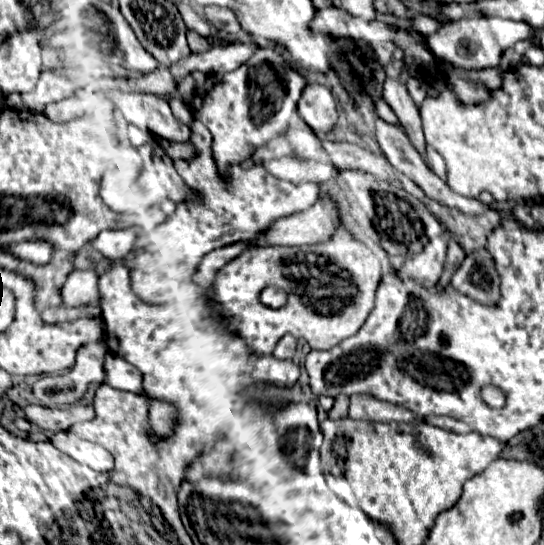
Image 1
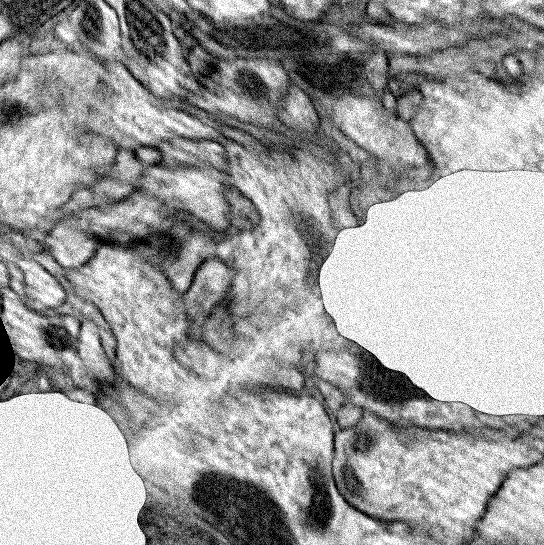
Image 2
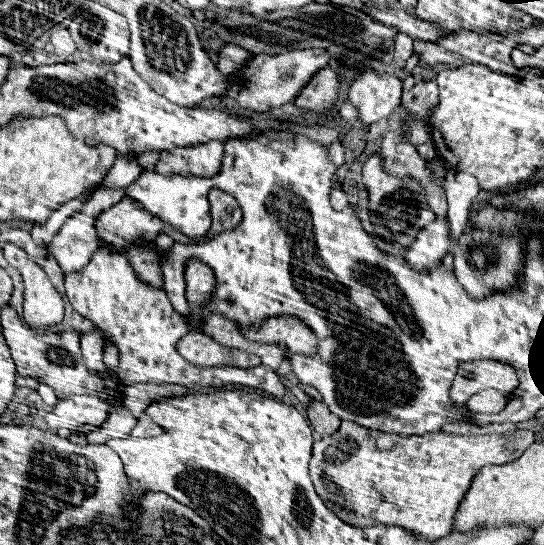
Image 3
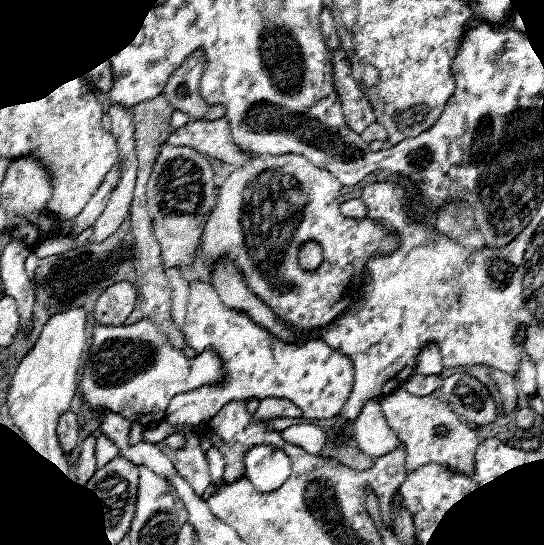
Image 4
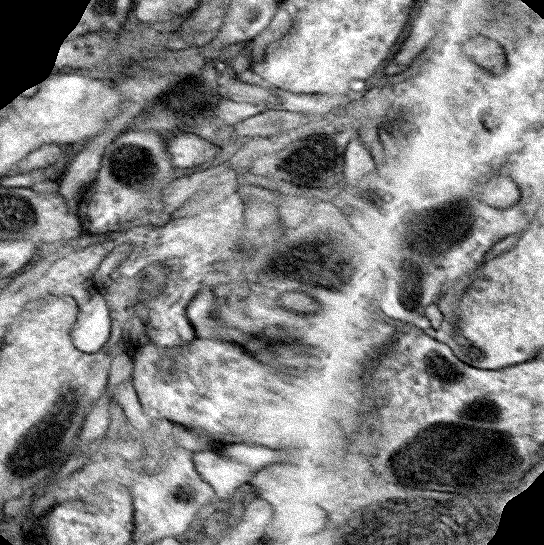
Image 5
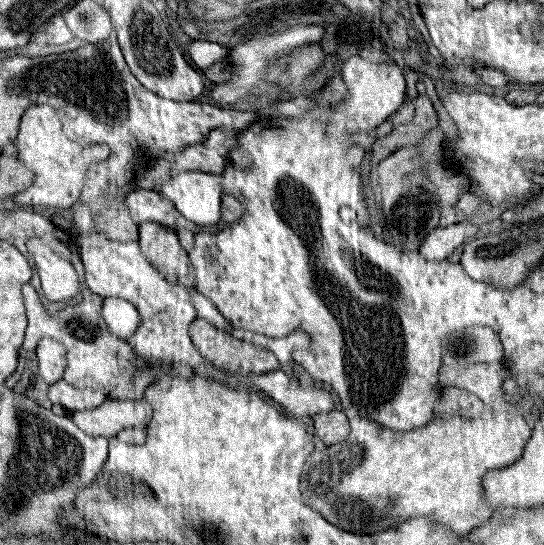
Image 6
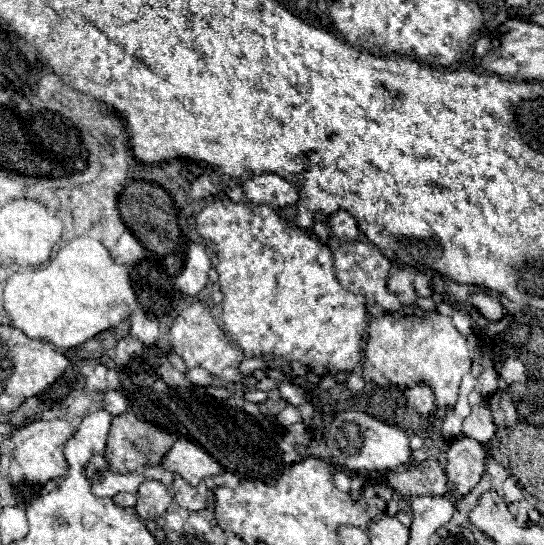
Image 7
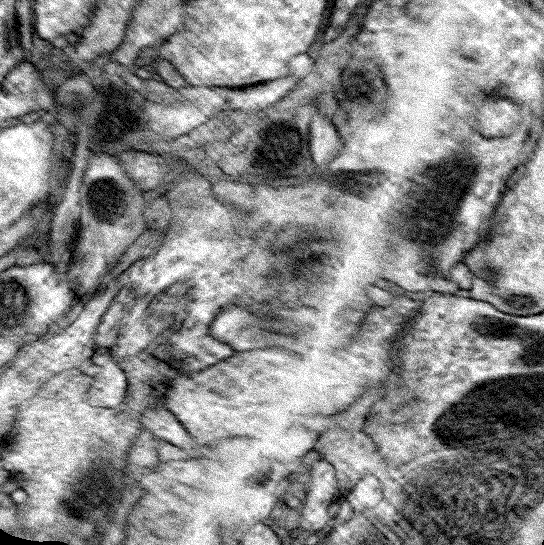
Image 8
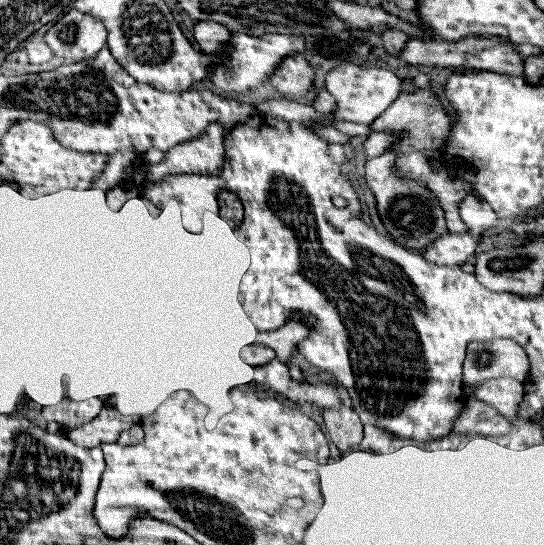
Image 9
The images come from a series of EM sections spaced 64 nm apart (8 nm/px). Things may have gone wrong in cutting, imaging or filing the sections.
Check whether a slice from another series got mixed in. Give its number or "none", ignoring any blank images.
7

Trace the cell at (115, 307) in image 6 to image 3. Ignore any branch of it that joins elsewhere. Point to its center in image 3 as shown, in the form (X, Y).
(93, 344)

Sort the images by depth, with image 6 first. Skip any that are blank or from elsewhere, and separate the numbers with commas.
6, 9, 3, 2, 8, 5, 1, 4

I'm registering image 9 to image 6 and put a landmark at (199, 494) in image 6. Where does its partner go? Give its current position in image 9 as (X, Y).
(201, 476)

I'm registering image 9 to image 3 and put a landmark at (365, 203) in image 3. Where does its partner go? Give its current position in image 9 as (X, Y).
(366, 206)

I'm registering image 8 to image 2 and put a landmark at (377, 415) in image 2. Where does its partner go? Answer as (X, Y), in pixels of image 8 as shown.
(465, 250)

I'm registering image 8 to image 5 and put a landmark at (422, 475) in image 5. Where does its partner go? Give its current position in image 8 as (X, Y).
(470, 431)

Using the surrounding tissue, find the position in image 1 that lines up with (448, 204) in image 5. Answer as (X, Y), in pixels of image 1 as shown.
(448, 361)

